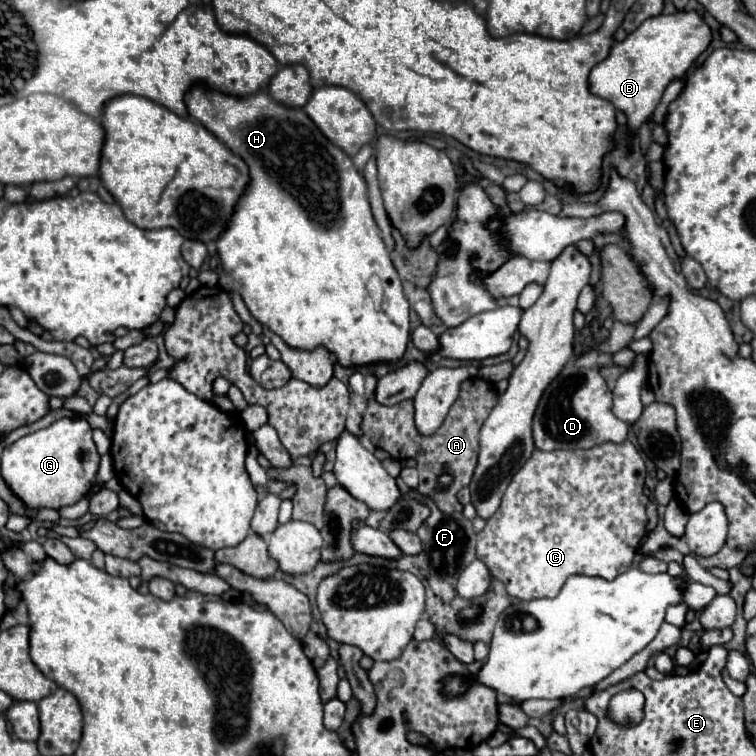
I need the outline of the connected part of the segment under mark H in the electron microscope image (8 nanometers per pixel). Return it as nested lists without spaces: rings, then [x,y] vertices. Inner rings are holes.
[[[196,86],[194,90],[190,90],[186,94],[186,106],[188,106],[190,116],[200,120],[216,138],[220,138],[230,150],[234,150],[250,166],[250,176],[252,176],[250,186],[246,188],[246,194],[242,194],[242,198],[238,200],[238,210],[234,212],[234,218],[230,218],[230,226],[228,226],[226,234],[222,234],[222,238],[218,238],[218,242],[216,242],[222,271],[224,274],[229,275],[228,280],[233,284],[233,289],[242,296],[242,300],[248,306],[250,314],[260,324],[264,324],[274,334],[278,334],[290,348],[314,350],[318,346],[324,346],[330,354],[336,356],[338,364],[342,364],[344,368],[364,366],[364,364],[378,364],[378,362],[396,364],[398,360],[402,360],[402,356],[406,352],[408,338],[410,338],[410,304],[408,304],[408,300],[406,300],[406,296],[402,292],[402,282],[398,278],[398,272],[396,272],[396,268],[394,268],[394,264],[390,260],[390,254],[388,254],[388,250],[386,250],[386,246],[384,246],[384,242],[380,238],[378,226],[376,226],[376,222],[372,218],[372,210],[370,210],[370,204],[368,204],[366,182],[360,176],[360,172],[356,170],[356,166],[352,164],[352,160],[338,146],[334,146],[318,130],[318,126],[314,126],[314,122],[306,116],[306,112],[302,108],[288,108],[288,106],[282,106],[282,104],[274,102],[266,94],[266,90],[260,90],[258,94],[252,94],[252,96],[246,96],[246,98],[234,98],[234,96],[226,96],[226,94],[214,92],[214,90],[204,90],[204,86]],[[374,274],[382,280],[382,286],[384,286],[384,302],[382,302],[380,310],[374,308],[374,302],[372,302],[372,298],[368,294],[368,288],[366,288],[366,282]]]

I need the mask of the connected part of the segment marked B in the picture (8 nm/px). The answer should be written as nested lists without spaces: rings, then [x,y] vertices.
[[[680,10],[676,14],[660,14],[648,18],[628,34],[624,42],[616,42],[610,56],[594,66],[590,72],[590,90],[610,100],[618,110],[626,112],[628,126],[638,130],[658,106],[666,86],[672,80],[682,78],[696,58],[710,46],[712,32],[704,18],[694,10]]]

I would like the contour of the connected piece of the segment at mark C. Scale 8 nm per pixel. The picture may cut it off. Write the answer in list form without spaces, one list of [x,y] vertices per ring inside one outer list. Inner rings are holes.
[[[626,440],[622,444],[602,444],[602,446],[596,446],[596,448],[590,448],[590,450],[554,450],[554,452],[542,452],[542,450],[534,450],[534,454],[530,456],[530,460],[516,472],[516,476],[512,478],[504,498],[502,498],[502,504],[498,508],[498,512],[488,518],[486,526],[482,532],[478,532],[478,546],[476,546],[476,554],[478,554],[478,560],[482,560],[492,576],[496,580],[500,580],[508,594],[518,598],[518,600],[534,600],[534,598],[556,598],[560,588],[564,586],[566,578],[568,576],[574,576],[574,574],[584,574],[584,576],[600,576],[604,580],[614,580],[618,574],[626,572],[630,566],[632,566],[632,560],[634,560],[634,554],[636,554],[636,548],[638,548],[638,542],[640,538],[644,536],[644,530],[646,530],[646,504],[648,504],[648,498],[644,496],[644,482],[646,482],[646,466],[644,466],[644,460],[640,458],[638,450]]]

